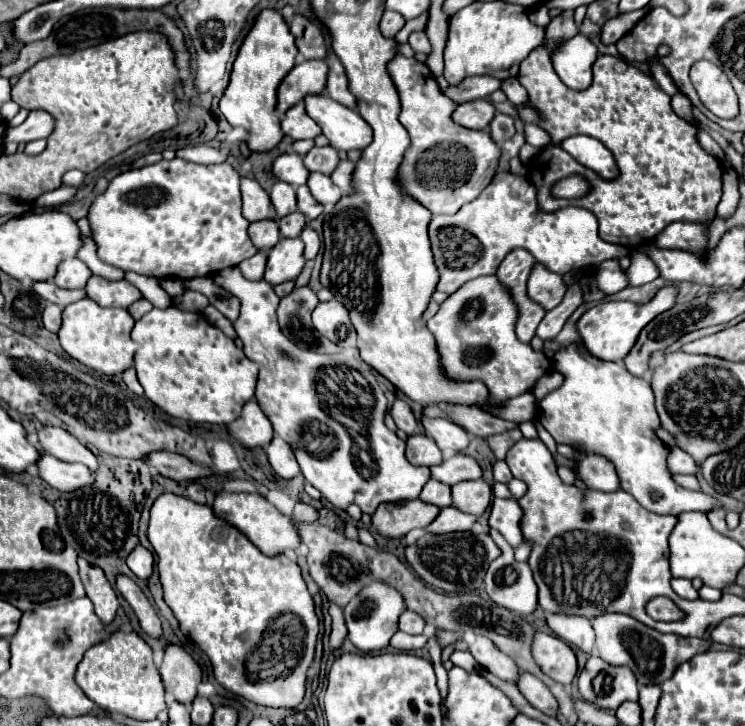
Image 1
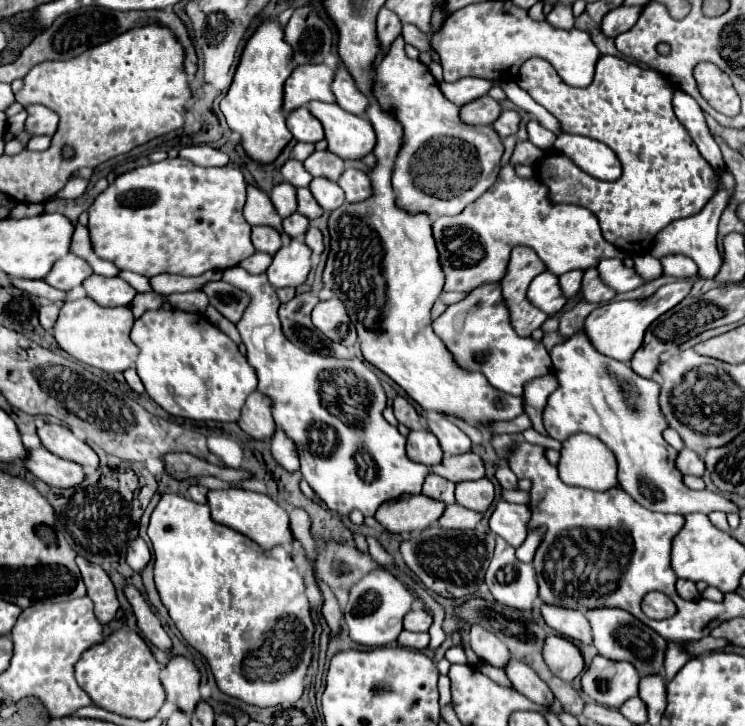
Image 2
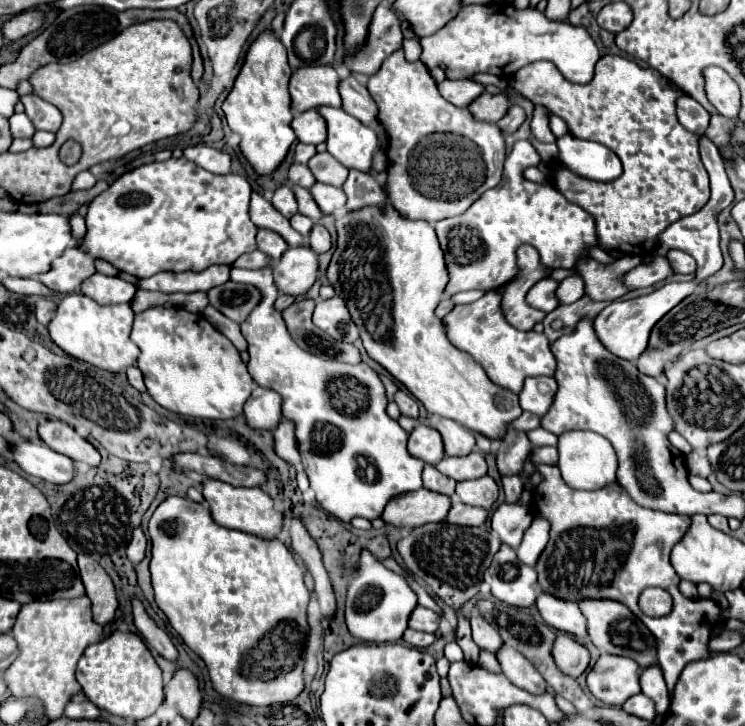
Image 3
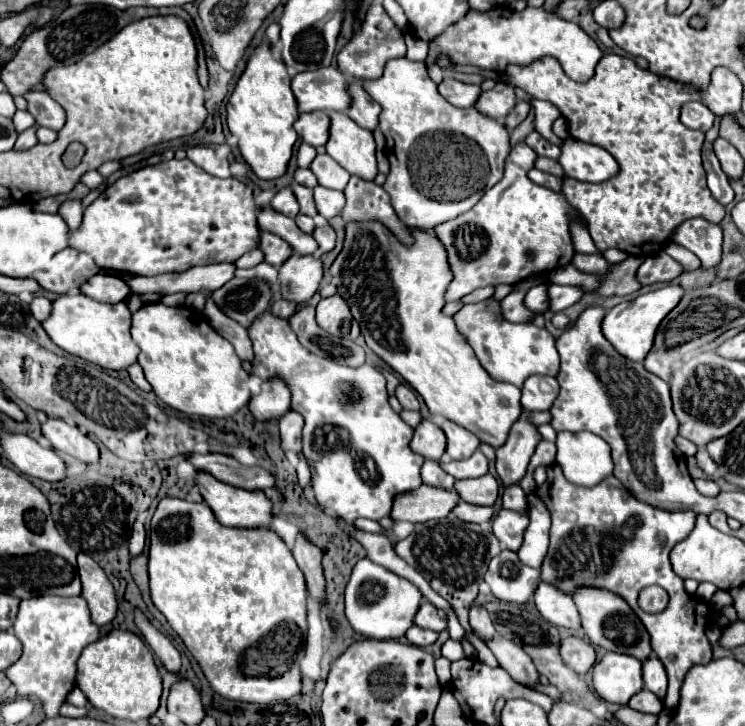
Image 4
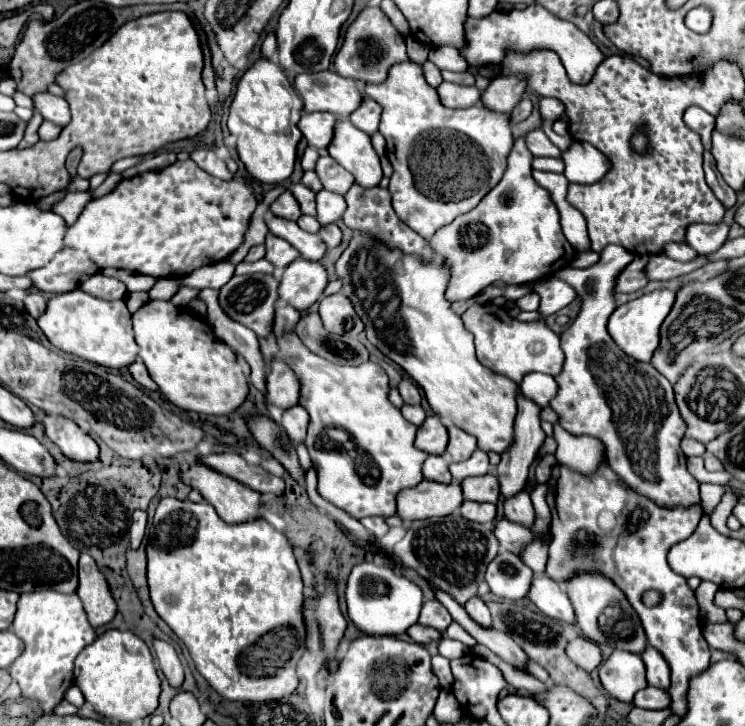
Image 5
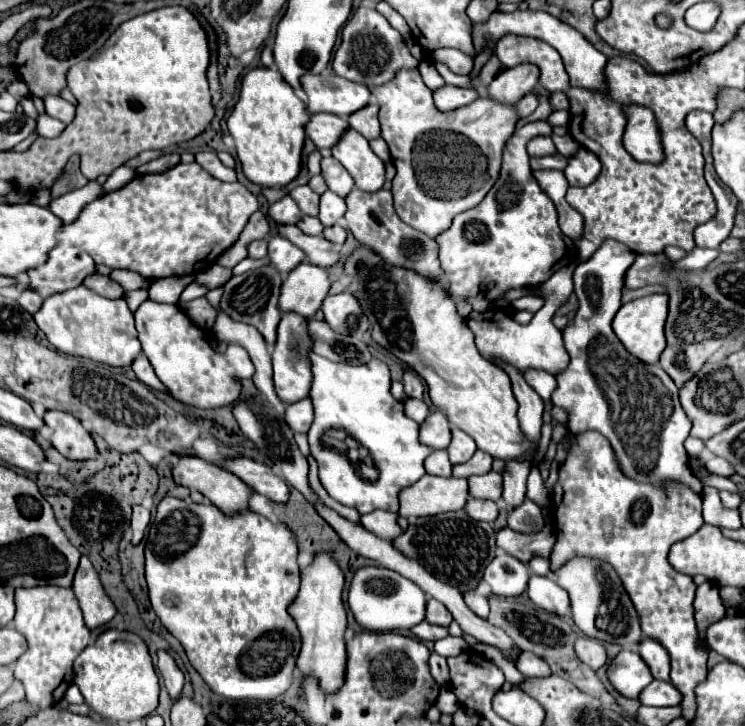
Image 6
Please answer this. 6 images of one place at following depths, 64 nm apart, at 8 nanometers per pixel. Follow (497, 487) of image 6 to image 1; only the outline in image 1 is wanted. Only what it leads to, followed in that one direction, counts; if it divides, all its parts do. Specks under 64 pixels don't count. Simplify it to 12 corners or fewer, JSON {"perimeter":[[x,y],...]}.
{"perimeter":[[484,480],[452,486],[452,504],[480,516],[492,490]]}

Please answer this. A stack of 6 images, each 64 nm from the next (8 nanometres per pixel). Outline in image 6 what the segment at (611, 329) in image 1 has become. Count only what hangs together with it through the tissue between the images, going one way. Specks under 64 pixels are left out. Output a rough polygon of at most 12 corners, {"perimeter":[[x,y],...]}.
{"perimeter":[[668,294],[624,304],[612,330],[624,348],[656,364],[666,348]]}

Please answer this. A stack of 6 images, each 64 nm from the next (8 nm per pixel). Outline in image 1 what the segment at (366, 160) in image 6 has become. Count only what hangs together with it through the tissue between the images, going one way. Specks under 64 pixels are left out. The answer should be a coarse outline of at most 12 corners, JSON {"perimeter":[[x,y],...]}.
{"perimeter":[[326,92],[308,94],[308,116],[332,148],[362,150],[372,128]]}

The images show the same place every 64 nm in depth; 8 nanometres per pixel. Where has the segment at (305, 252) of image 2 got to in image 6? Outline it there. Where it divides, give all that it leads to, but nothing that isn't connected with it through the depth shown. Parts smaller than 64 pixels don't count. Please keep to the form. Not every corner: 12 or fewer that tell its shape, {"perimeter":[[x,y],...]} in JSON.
{"perimeter":[[300,262],[284,280],[280,310],[310,318],[330,288],[324,268]]}

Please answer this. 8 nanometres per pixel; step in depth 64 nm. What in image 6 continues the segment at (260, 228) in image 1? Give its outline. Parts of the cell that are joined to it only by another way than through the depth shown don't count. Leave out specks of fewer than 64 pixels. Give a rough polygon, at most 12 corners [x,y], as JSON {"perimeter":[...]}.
{"perimeter":[[270,236],[268,258],[286,276],[304,252],[282,236]]}

